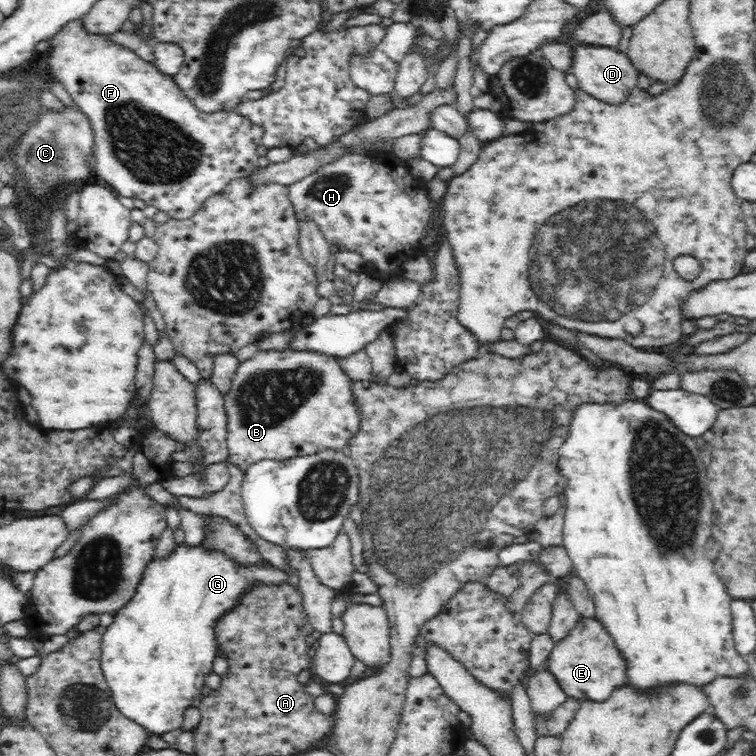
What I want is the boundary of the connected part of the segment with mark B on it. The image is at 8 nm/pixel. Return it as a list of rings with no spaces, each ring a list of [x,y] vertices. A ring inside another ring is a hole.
[[[258,350],[252,358],[239,364],[229,390],[223,394],[223,408],[227,416],[227,461],[245,471],[266,459],[286,460],[314,454],[322,447],[347,449],[359,423],[359,414],[351,396],[351,382],[336,364],[334,356],[308,350]]]

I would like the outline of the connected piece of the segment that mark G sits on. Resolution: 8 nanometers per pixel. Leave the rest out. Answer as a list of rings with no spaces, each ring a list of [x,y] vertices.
[[[204,543],[188,546],[175,544],[167,555],[147,562],[131,599],[113,613],[112,624],[101,638],[101,671],[118,711],[144,726],[151,734],[164,735],[183,724],[184,711],[197,707],[206,693],[205,678],[213,672],[214,660],[222,657],[218,641],[218,622],[242,604],[242,598],[258,586],[284,586],[290,576],[268,561],[238,563],[226,551],[206,547]]]

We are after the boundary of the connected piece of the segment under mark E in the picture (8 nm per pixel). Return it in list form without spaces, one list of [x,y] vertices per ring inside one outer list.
[[[581,617],[578,624],[570,630],[568,636],[554,644],[546,664],[562,689],[570,698],[577,700],[594,700],[603,702],[623,685],[627,685],[628,664],[625,656],[620,653],[614,637],[608,633],[606,625],[598,617]]]

